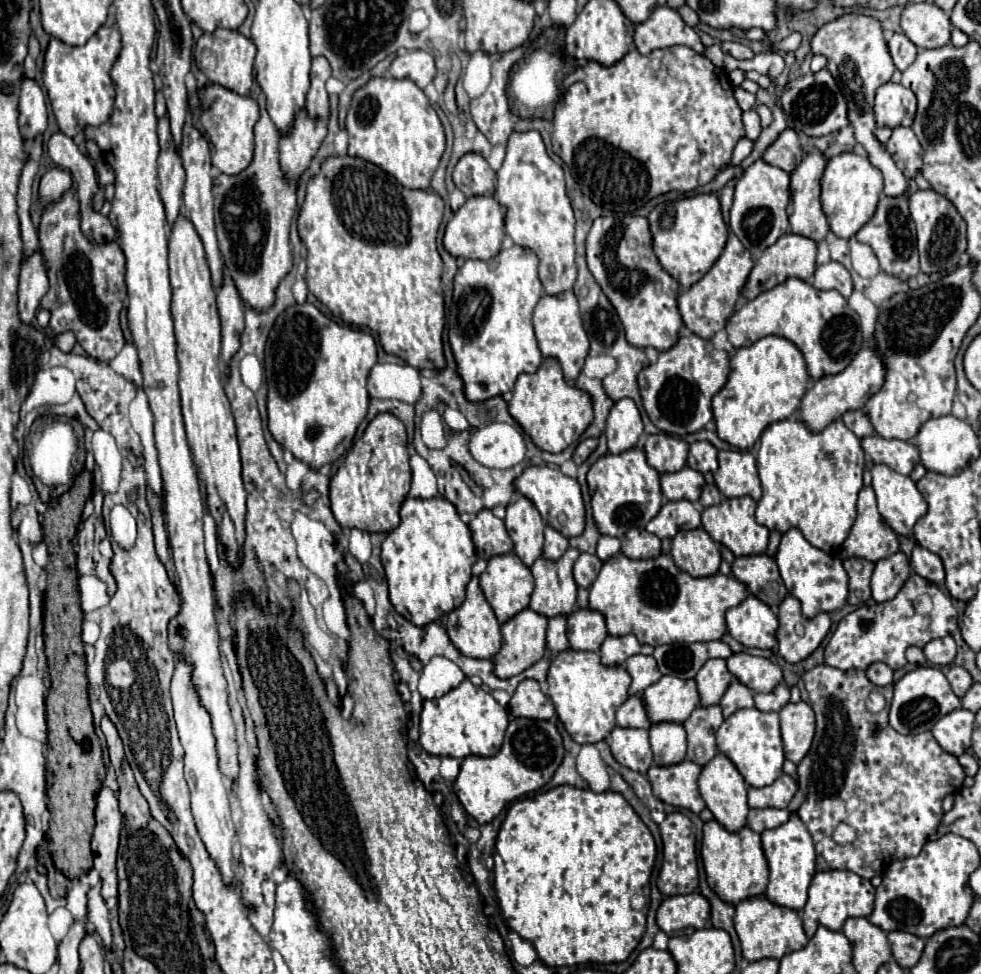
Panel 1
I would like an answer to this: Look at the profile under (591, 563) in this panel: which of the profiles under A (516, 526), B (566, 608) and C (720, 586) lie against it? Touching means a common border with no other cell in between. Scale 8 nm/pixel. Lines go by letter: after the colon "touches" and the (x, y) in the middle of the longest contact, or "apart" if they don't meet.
A: apart
B: touches (572, 571)
C: touches (597, 575)

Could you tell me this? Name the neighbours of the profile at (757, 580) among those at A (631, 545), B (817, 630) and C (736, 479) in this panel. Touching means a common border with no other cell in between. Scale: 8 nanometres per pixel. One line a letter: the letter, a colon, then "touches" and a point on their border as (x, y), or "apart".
A: apart
B: touches (783, 600)
C: apart

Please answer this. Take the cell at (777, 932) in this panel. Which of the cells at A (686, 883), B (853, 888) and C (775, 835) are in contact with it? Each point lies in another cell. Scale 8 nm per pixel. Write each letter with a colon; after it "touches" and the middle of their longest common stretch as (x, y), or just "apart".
A: apart
B: touches (802, 925)
C: touches (779, 904)

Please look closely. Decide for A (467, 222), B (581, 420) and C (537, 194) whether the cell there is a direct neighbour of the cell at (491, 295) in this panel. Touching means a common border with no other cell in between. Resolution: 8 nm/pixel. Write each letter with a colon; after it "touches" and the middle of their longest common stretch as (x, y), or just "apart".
A: touches (486, 259)
B: touches (526, 372)
C: touches (538, 262)

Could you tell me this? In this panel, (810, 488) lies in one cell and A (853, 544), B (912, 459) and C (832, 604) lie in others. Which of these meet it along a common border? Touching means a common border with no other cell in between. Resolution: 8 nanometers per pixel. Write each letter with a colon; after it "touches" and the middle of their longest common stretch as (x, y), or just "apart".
A: touches (854, 521)
B: touches (862, 449)
C: touches (809, 541)

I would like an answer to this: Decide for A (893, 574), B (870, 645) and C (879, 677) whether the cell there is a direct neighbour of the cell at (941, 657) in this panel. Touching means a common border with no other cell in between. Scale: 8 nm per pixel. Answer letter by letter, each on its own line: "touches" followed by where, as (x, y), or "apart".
A: apart
B: touches (935, 638)
C: apart

